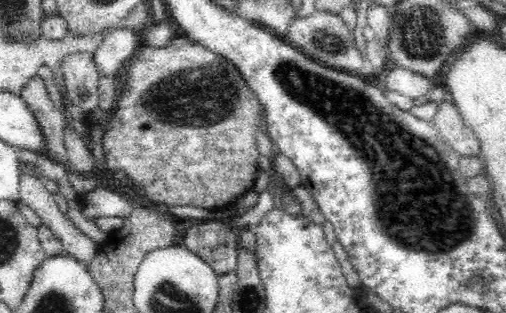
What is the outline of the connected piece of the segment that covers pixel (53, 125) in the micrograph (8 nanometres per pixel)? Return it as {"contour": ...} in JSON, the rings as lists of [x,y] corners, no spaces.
{"contour":[[[36,74],[30,82],[26,82],[24,92],[18,96],[28,104],[28,108],[40,122],[40,130],[46,136],[44,140],[46,140],[48,152],[50,152],[48,158],[54,164],[62,164],[66,168],[70,158],[66,154],[66,142],[64,142],[64,114],[52,102],[48,88],[44,86],[44,80]]]}

